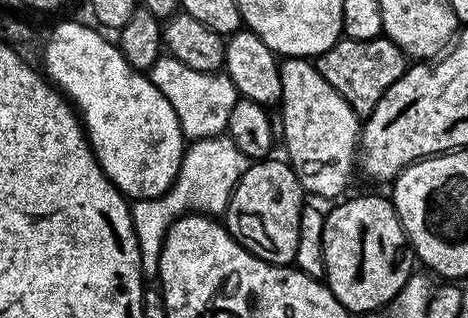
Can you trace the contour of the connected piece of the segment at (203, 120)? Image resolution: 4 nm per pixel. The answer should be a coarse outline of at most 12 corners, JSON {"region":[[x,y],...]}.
{"region":[[161,55],[154,87],[189,142],[227,130],[238,100],[227,72]]}

